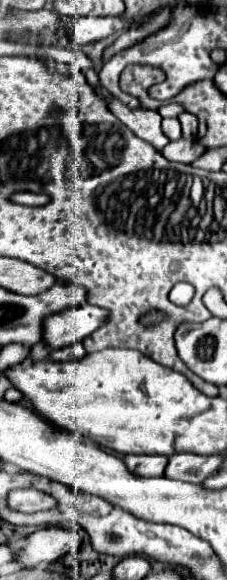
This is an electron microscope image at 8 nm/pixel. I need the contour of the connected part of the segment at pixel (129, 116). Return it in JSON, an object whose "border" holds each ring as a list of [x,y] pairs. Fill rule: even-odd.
{"border":[[[97,89],[97,95],[101,95],[107,101],[111,113],[125,127],[129,127],[139,139],[151,143],[159,151],[169,143],[169,139],[161,131],[161,115],[157,111],[151,111],[151,109],[135,109],[133,111],[133,109],[125,107],[121,101],[117,101],[113,95],[109,95],[105,89]]]}

